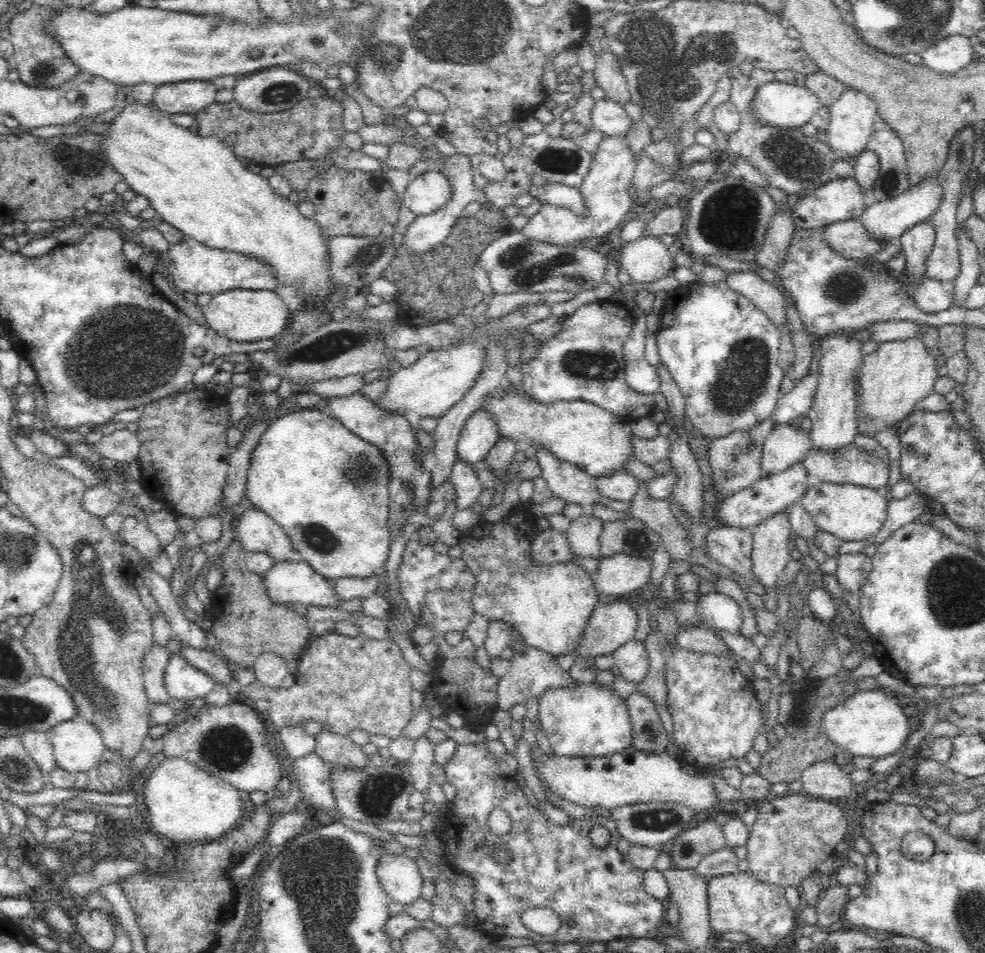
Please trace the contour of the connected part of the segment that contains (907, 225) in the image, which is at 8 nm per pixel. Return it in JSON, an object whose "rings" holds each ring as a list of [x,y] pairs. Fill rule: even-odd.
{"rings":[[[928,178],[922,184],[910,187],[904,194],[900,193],[894,198],[880,202],[869,200],[863,215],[859,219],[862,221],[862,227],[866,230],[867,236],[870,236],[871,240],[883,246],[899,244],[906,230],[912,229],[915,224],[922,223],[932,216],[940,204],[941,198],[941,182]]]}

